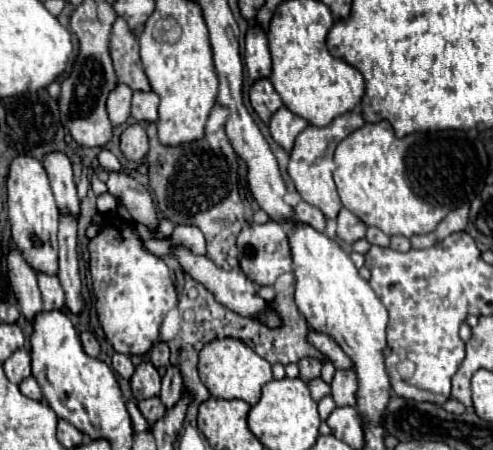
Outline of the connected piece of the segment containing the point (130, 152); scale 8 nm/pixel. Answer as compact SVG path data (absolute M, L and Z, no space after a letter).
M131 124L121 134L121 152L127 160L141 160L149 152L147 132L141 124Z

